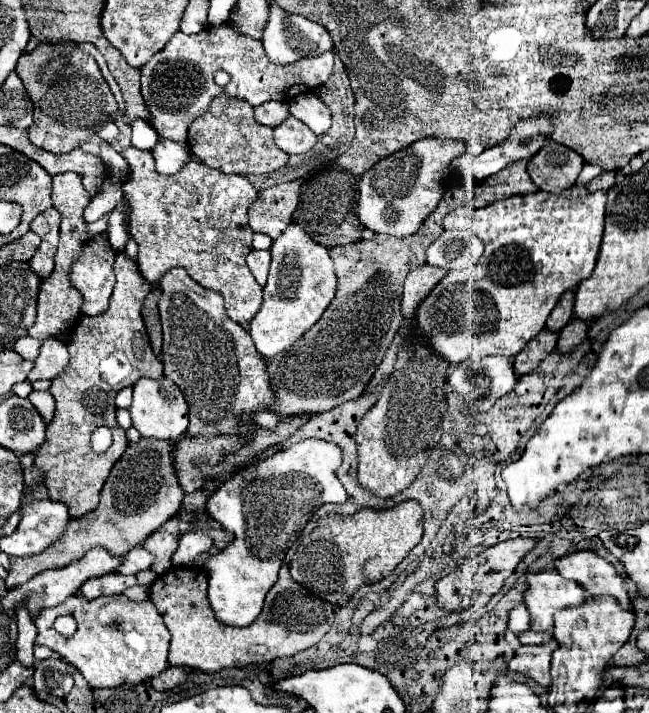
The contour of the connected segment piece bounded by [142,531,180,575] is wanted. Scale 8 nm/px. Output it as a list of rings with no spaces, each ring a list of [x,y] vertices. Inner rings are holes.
[[[154,531],[148,535],[148,539],[144,539],[142,547],[146,551],[150,551],[152,555],[156,555],[156,561],[152,565],[152,569],[162,575],[166,569],[170,569],[170,559],[178,547],[178,537],[180,537],[180,531],[178,533],[164,533],[164,531]]]

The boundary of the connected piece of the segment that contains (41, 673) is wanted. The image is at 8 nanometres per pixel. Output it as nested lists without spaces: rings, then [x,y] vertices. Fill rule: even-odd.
[[[62,657],[38,661],[32,679],[36,691],[46,691],[54,697],[66,697],[74,685],[74,679],[68,671],[68,663]]]

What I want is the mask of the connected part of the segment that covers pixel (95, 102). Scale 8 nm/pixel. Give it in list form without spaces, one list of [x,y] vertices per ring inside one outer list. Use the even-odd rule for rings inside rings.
[[[40,43],[34,51],[20,57],[16,73],[20,75],[34,105],[34,123],[28,127],[28,139],[32,145],[50,153],[60,155],[76,149],[82,141],[96,135],[96,127],[102,121],[118,113],[118,105],[96,61],[76,43]]]

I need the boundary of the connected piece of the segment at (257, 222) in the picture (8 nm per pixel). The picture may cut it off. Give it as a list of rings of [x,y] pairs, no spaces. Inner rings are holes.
[[[300,181],[280,183],[260,191],[256,203],[248,209],[250,227],[254,233],[264,233],[272,239],[280,237],[286,223],[292,221],[292,213],[298,205]]]

